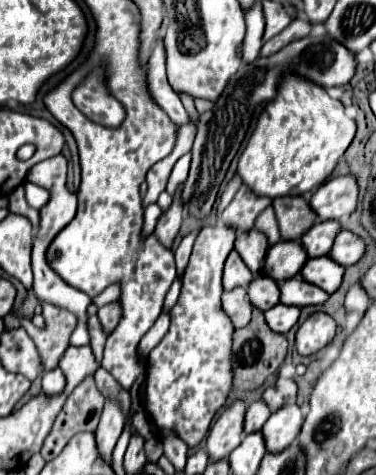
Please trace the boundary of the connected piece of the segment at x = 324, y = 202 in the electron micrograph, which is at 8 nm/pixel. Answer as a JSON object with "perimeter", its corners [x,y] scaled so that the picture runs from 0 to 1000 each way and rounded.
{"perimeter":[[[941,368],[872,377],[824,419],[830,440],[851,465],[926,461],[952,436],[952,381]]]}

